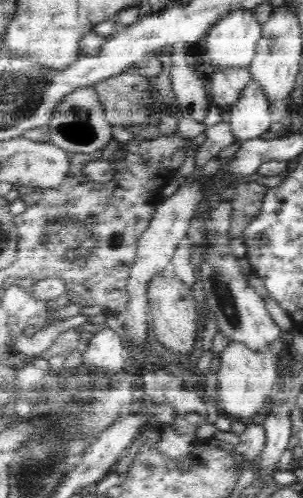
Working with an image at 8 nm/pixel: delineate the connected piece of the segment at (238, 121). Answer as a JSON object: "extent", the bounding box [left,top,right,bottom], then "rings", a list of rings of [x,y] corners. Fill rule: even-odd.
{"extent":[228,80,270,141],"rings":[[[250,80],[241,95],[228,111],[232,134],[236,141],[261,136],[270,129],[270,101],[258,80]]]}

